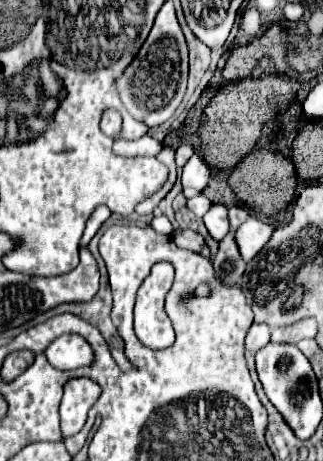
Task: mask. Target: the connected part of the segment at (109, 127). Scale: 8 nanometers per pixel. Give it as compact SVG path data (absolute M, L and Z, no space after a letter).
M107 109L104 111L100 122L100 129L104 135L109 134L114 136L121 130L122 117L120 113L116 113L114 109Z

